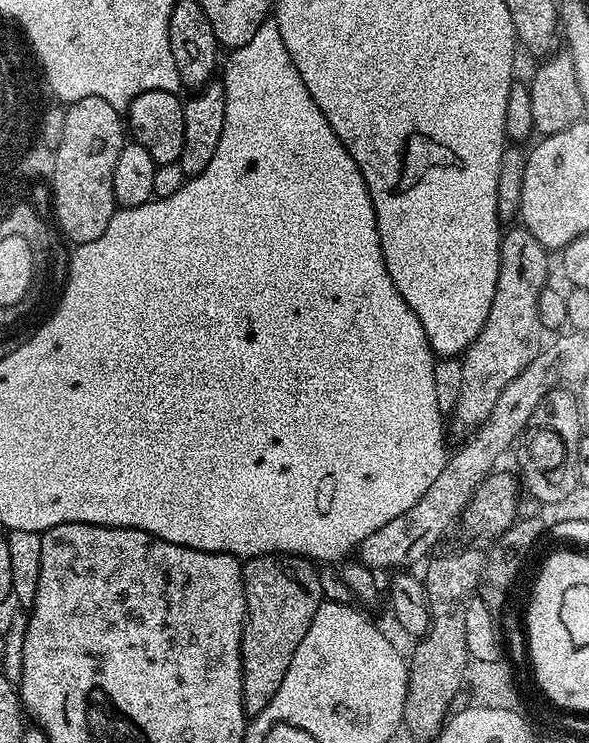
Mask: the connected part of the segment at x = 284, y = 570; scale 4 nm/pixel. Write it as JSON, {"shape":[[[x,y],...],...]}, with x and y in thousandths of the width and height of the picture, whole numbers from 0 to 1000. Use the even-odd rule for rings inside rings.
{"shape":[[[487,746],[430,748],[416,752],[411,763],[421,826],[414,836],[414,852],[407,865],[407,890],[411,891],[414,956],[423,965],[431,965],[452,952],[458,939],[465,939],[472,923],[479,923],[479,913],[486,913],[486,902],[492,898],[492,886],[499,886],[513,859],[520,859],[520,848],[526,848],[526,837],[533,837],[533,826],[543,820],[550,801],[547,789],[542,787],[542,763],[518,750]]]}

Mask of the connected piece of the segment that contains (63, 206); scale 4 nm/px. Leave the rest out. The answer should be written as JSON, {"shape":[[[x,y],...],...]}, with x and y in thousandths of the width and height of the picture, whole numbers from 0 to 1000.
{"shape":[[[141,132],[136,137],[115,140],[109,151],[87,279],[104,310],[122,322],[124,330],[132,330],[160,326],[160,320],[187,304],[187,293],[197,287],[194,223],[200,223],[200,207],[214,192],[214,167],[187,137],[171,139],[170,135]]]}

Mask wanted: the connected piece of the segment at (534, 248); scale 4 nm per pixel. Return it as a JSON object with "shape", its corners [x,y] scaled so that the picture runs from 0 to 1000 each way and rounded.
{"shape":[[[878,304],[854,314],[849,324],[846,380],[829,431],[818,439],[812,455],[805,455],[805,460],[784,476],[784,530],[778,530],[771,561],[774,560],[774,571],[788,584],[800,583],[822,569],[832,552],[839,552],[839,541],[846,541],[846,530],[852,530],[852,525],[859,525],[859,520],[866,520],[866,514],[873,514],[873,509],[879,509],[879,503],[886,503],[886,498],[893,498],[893,493],[900,493],[900,487],[907,487],[907,482],[920,471],[913,401],[932,381],[930,345],[932,335],[920,332],[913,320],[907,320],[907,315],[900,315],[895,307]]]}

